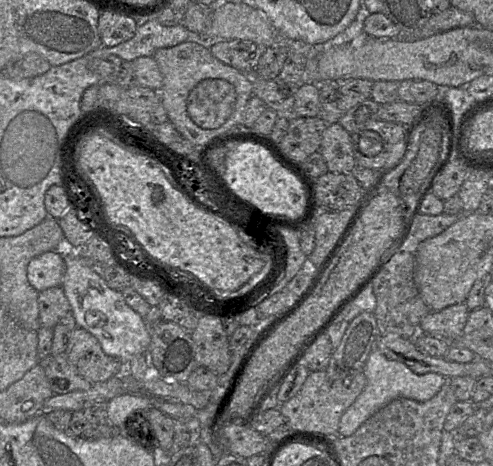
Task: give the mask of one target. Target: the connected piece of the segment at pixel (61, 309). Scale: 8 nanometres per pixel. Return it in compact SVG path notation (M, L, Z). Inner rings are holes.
M53 286L40 291L38 308L40 324L48 328L53 328L70 312L70 304L61 286Z

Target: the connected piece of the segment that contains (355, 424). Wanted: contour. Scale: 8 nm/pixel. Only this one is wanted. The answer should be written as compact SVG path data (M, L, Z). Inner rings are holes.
M378 349L370 353L363 372L366 385L340 419L339 435L342 437L351 436L365 421L394 399L409 398L420 402L431 399L446 380L446 377L438 373L417 374L403 362L387 358Z

